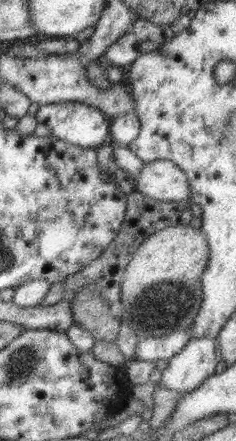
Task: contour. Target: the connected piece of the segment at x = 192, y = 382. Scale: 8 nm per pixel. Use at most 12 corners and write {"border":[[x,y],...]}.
{"border":[[213,338],[186,342],[155,384],[185,394],[216,367]]}

